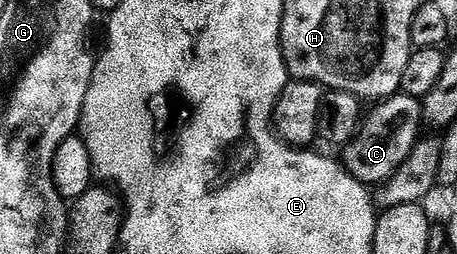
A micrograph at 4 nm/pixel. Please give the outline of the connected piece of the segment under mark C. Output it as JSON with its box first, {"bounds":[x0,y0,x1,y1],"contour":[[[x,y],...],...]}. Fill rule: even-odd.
{"bounds":[344,94,423,185],"contour":[[[396,94],[381,100],[374,112],[367,114],[358,135],[344,148],[344,166],[360,182],[367,185],[382,185],[393,177],[412,153],[423,134],[422,104],[411,95]]]}

